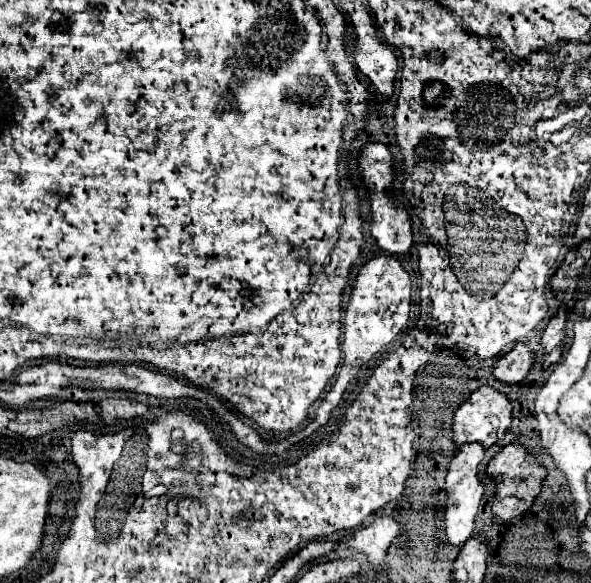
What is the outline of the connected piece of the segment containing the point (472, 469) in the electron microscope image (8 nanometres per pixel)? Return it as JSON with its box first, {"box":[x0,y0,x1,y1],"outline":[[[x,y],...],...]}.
{"box":[443,444,485,546],"outline":[[[465,444],[457,450],[453,456],[447,476],[445,476],[445,500],[443,500],[443,522],[445,522],[445,534],[447,542],[453,546],[463,546],[465,540],[471,538],[473,528],[475,528],[475,514],[477,514],[477,504],[481,502],[483,496],[483,482],[477,476],[477,466],[481,458],[485,456],[485,448],[481,444]]]}

